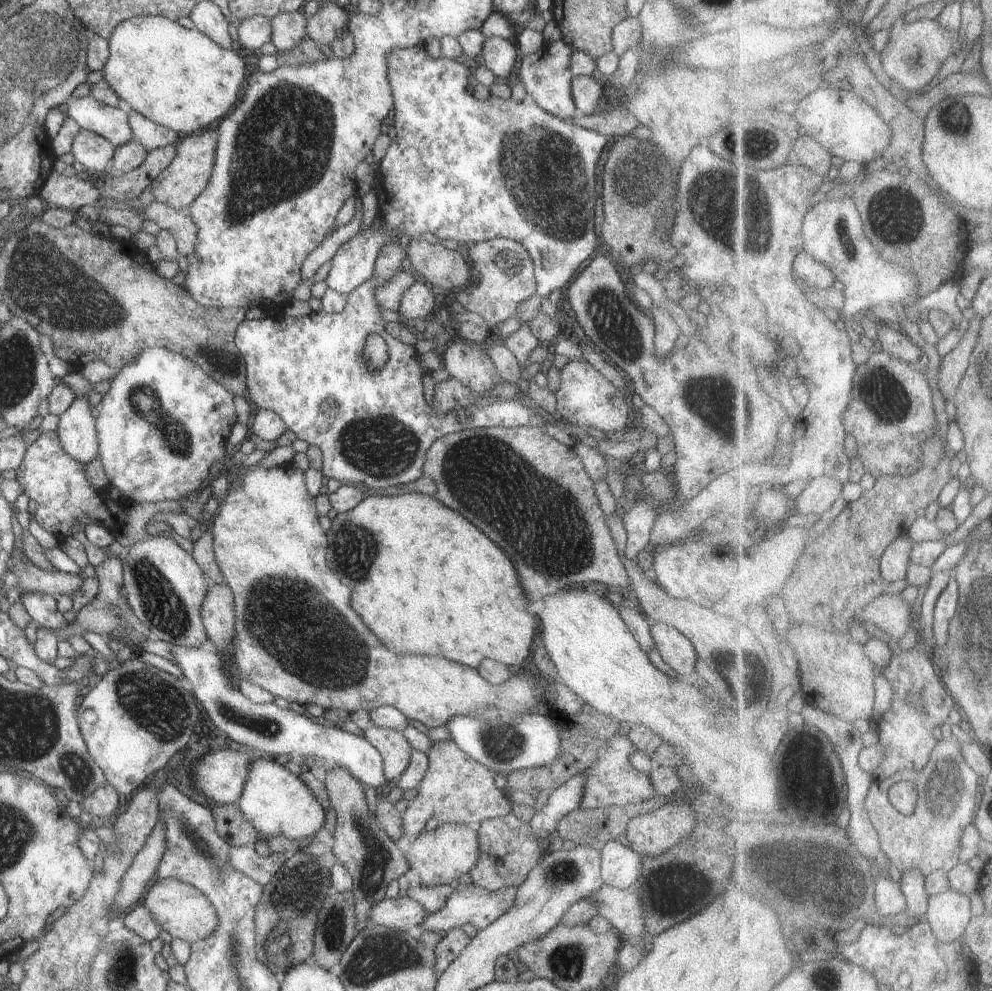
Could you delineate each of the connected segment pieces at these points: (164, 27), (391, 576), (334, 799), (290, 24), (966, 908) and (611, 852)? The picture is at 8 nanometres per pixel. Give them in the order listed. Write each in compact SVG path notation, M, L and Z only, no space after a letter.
M137 16L119 22L108 42L109 55L102 69L103 79L108 86L128 110L175 130L180 136L202 131L202 128L224 118L236 104L238 92L247 79L246 64L238 55L236 47L222 48L198 29L188 29L161 16Z
M379 493L364 497L360 504L352 507L352 510L338 513L330 522L328 546L332 548L332 554L328 554L330 570L336 574L336 578L340 578L348 588L354 590L354 610L389 651L410 656L434 655L473 669L476 669L484 659L494 659L511 667L522 665L522 662L528 658L537 623L536 619L526 610L528 598L518 584L516 570L514 570L512 562L488 536L484 536L474 524L470 524L470 521L462 518L458 512L446 508L446 505L440 500L420 493L406 493L395 497Z
M330 765L326 770L325 789L336 812L333 854L353 876L351 891L357 919L368 920L370 907L383 900L390 882L406 874L410 865L398 845L378 826L379 816L370 812L362 783L347 768Z
M280 13L271 18L271 43L279 53L290 52L302 39L307 37L308 17L305 13Z
M946 892L932 898L930 924L936 934L944 942L962 939L974 918L972 914L972 898L962 892Z
M617 839L601 851L601 875L606 885L628 889L636 885L643 871L643 860L631 847Z

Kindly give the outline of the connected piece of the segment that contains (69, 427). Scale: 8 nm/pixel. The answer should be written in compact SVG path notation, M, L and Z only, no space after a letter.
M87 396L76 397L74 402L60 415L58 428L55 430L63 449L75 460L89 464L98 457L99 442L96 428L96 418L92 415L94 407L90 405Z

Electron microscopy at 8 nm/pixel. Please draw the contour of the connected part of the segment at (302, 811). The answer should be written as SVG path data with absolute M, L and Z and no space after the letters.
M256 754L237 805L244 818L264 837L285 836L289 839L314 837L324 826L325 808L312 791L284 767L283 759Z

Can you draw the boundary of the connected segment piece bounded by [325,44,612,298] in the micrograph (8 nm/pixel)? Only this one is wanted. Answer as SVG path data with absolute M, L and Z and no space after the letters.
M414 44L412 46L400 47L391 50L387 54L388 67L388 84L391 86L393 94L393 126L396 129L396 136L392 140L392 145L388 148L386 155L379 164L377 170L376 184L373 188L372 198L374 200L373 215L378 213L381 217L382 230L375 232L373 222L366 222L368 228L360 234L356 233L350 241L343 244L338 252L331 258L331 270L328 273L325 283L328 288L334 290L336 294L348 295L360 283L366 282L373 273L374 263L378 258L380 249L384 243L388 241L402 241L421 239L421 234L432 233L436 238L456 240L463 247L477 242L489 241L498 237L506 237L518 241L529 252L535 268L535 279L537 284L536 294L542 298L548 297L553 290L565 290L570 280L578 273L582 266L587 263L598 251L602 250L600 241L594 231L594 203L596 198L596 178L594 178L594 170L598 164L598 158L602 154L602 150L606 148L606 142L612 142L609 137L584 127L575 125L572 122L558 118L545 110L542 110L534 102L516 102L515 100L503 100L490 95L490 98L478 99L466 91L468 84L468 76L472 72L472 68L464 64L464 62L456 62L444 56L432 58L425 49L424 44Z

